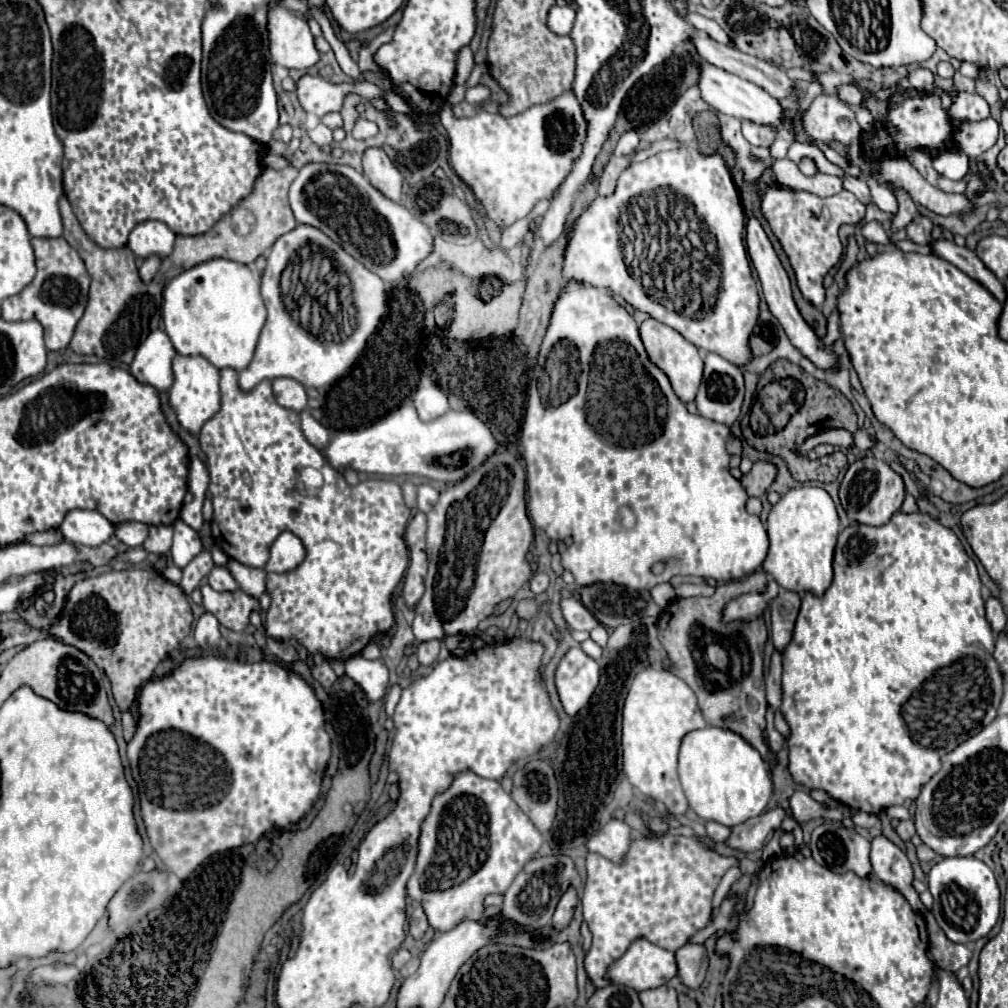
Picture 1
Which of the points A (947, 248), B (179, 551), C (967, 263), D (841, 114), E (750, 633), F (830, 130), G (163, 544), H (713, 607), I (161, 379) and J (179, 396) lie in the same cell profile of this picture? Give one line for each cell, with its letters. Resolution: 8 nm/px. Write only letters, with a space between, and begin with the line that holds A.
A C
B
D F
E H
G
I
J

